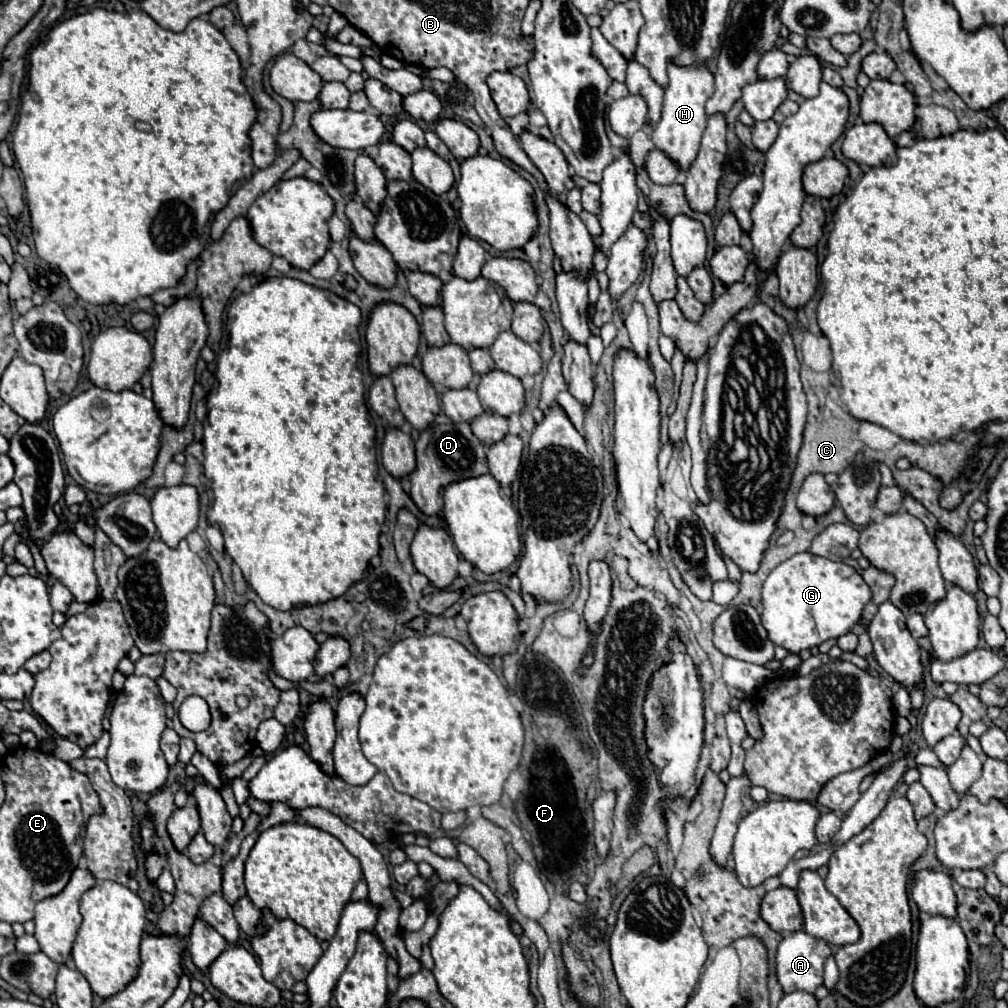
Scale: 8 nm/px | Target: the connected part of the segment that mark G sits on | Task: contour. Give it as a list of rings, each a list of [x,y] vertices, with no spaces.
[[[811,552],[795,554],[779,564],[763,584],[761,624],[775,646],[791,654],[811,650],[829,638],[847,634],[861,618],[863,606],[871,600],[871,590],[845,562],[833,562]]]

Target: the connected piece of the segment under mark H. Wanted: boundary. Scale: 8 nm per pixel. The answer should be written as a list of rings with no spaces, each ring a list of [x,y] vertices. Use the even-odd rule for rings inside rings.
[[[671,64],[667,72],[669,72],[669,84],[665,88],[663,112],[659,124],[651,134],[651,140],[657,150],[661,150],[683,172],[687,172],[693,160],[697,158],[701,136],[707,126],[705,102],[713,94],[713,74],[709,72],[707,66],[677,66],[677,64]]]

